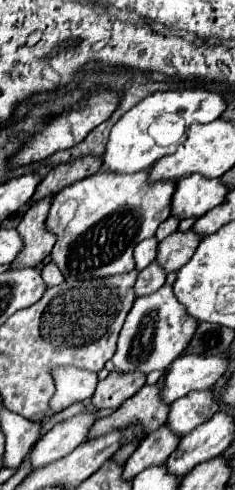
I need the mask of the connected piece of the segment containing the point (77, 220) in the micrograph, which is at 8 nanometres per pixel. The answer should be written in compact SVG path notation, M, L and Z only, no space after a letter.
M99 171L75 185L69 185L61 193L53 197L45 227L49 233L57 237L57 245L51 251L51 261L61 269L67 281L83 281L83 279L101 279L111 275L129 273L135 269L133 249L137 241L153 237L157 227L171 215L171 193L175 185L159 183L147 185L147 171L133 173L131 177L119 173Z

